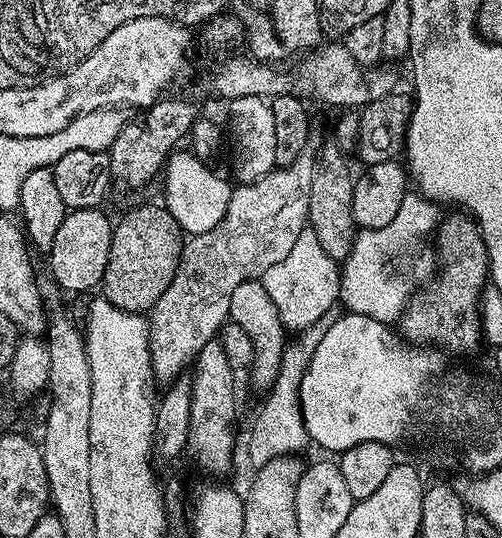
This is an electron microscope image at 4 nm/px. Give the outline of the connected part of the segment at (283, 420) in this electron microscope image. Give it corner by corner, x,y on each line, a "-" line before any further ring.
329,318
316,321
305,331
297,332
287,342
280,361
280,373
276,377
276,381
265,392
266,401
259,409
254,424
250,427
250,440
246,443
246,451
250,454
255,468
268,465
277,459
284,459
287,455
298,455
305,447
311,446
310,434
302,416
300,385
304,373
312,361
312,353
316,353
316,345
320,345
324,333
330,328
330,324

